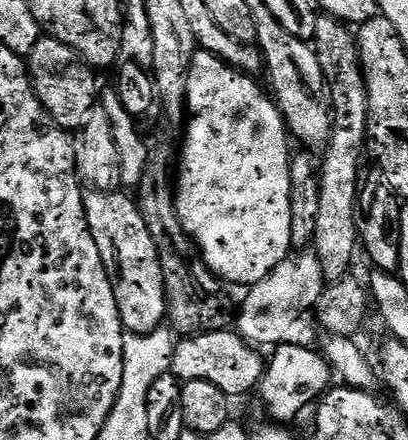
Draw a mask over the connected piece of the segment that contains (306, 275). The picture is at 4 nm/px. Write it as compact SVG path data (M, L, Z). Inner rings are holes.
M305 249L300 253L290 254L288 259L274 269L263 281L252 284L245 295L245 300L240 300L239 310L235 316L235 330L238 335L243 336L248 343L253 344L258 349L276 348L278 345L290 342L294 338L293 330L297 327L297 322L305 314L312 312L316 308L319 297L325 292L327 280L323 273L323 265L317 254L312 250Z

